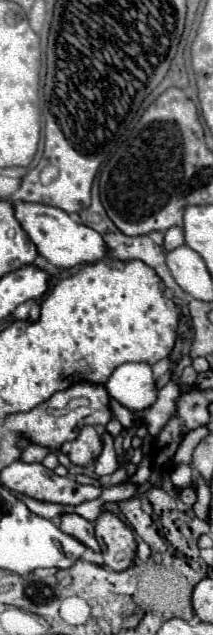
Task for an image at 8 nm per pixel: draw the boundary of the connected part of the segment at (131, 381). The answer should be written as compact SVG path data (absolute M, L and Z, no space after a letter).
M122 364L106 380L106 392L128 410L146 410L156 400L156 380L148 364Z

